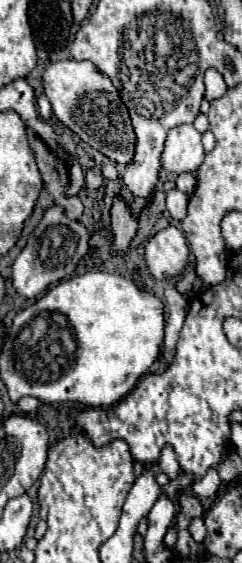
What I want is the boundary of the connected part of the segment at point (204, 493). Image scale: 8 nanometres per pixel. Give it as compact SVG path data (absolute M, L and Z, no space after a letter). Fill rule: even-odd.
M209 469L209 473L199 483L193 483L189 487L189 491L195 493L199 499L213 499L217 495L219 487L221 487L221 479L219 479L217 471Z

